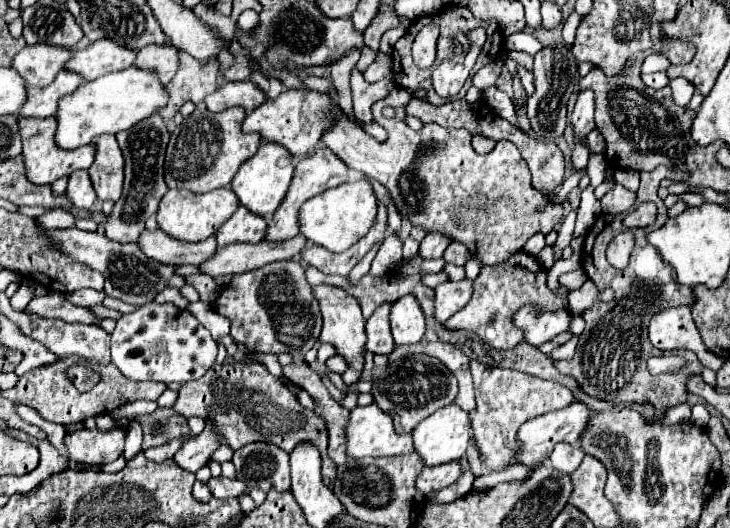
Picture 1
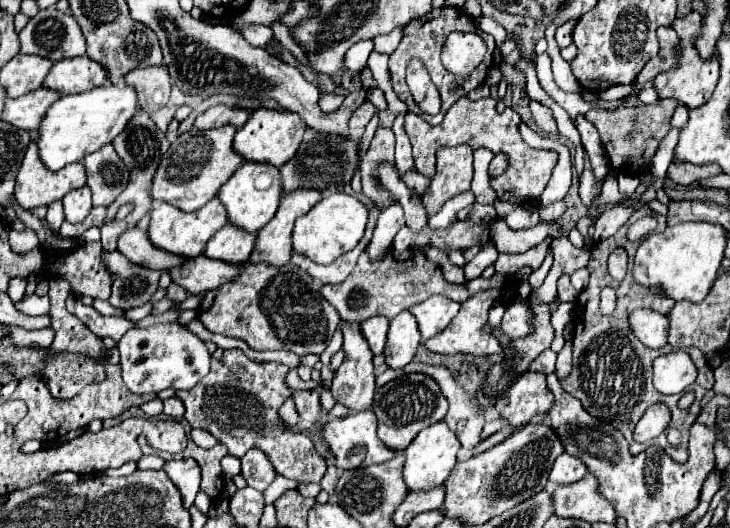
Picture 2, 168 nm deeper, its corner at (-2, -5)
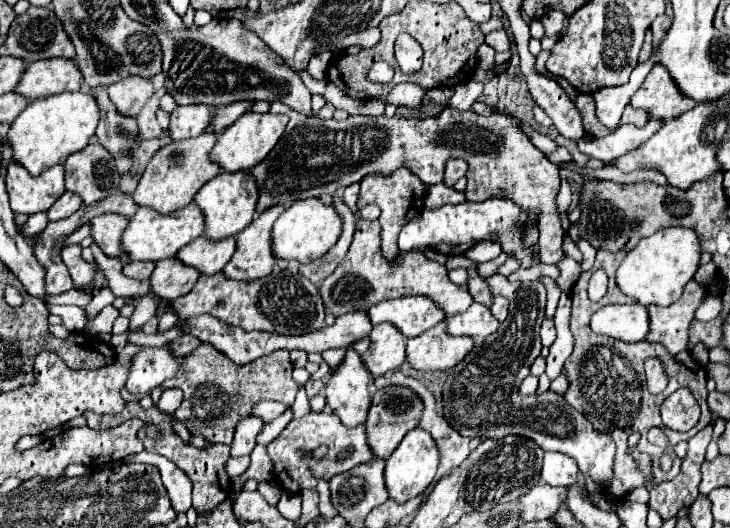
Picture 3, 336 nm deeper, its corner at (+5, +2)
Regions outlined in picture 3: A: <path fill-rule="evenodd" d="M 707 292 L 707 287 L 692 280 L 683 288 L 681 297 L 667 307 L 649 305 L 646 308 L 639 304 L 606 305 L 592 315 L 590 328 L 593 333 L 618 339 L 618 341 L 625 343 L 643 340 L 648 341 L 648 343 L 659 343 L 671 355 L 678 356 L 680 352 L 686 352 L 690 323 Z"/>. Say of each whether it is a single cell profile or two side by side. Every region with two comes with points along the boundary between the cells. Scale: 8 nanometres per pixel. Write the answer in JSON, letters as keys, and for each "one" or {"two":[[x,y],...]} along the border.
{"A":{"two":[[646,308],[648,330],[645,339]]}}

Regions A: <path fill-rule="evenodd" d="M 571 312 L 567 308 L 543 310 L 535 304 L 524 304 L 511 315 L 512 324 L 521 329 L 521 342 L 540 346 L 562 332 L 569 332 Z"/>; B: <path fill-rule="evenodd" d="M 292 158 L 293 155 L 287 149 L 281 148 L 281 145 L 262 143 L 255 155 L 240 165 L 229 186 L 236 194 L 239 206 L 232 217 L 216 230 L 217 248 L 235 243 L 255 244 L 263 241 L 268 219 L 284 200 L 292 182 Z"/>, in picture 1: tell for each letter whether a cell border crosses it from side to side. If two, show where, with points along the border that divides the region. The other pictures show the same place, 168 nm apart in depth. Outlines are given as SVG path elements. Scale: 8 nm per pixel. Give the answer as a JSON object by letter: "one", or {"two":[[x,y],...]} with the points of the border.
{"A":"one","B":{"two":[[239,205],[241,204],[254,215],[263,216],[267,219]]}}

